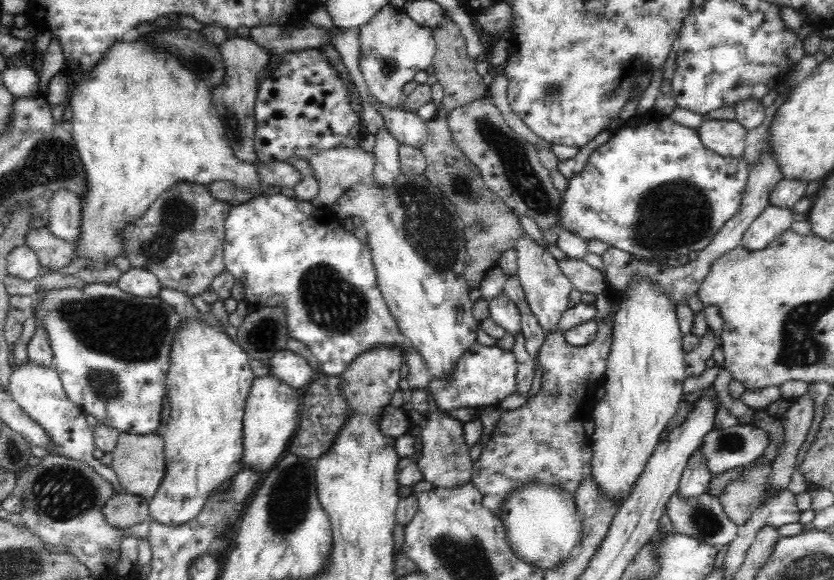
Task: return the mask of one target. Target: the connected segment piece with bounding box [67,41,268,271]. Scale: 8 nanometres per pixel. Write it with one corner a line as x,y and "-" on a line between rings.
116,42
110,50
103,54
100,62
93,66
92,72
83,73
82,80
71,87
72,96
69,96
68,105
73,113
69,124
74,146
81,158
82,167
86,173
86,190
84,196
80,197
80,205
82,205
82,220
80,220
80,236
74,242
76,259
88,260
84,268
91,267
92,271
102,270
108,266
114,265
114,260
119,257
126,257
123,248
123,231
126,230
128,223
133,223
139,219
149,208
151,203
155,201
163,192
166,192
171,186
178,183
192,183
195,185
207,185
211,182
224,181
230,182
240,190
252,191
255,194
263,189
266,182
261,180
256,162
242,162
235,158
231,150
230,141
226,137
226,131
212,98
211,87
206,86
204,81
190,73
184,68
178,59
168,52
161,52
161,48
155,50
142,42

